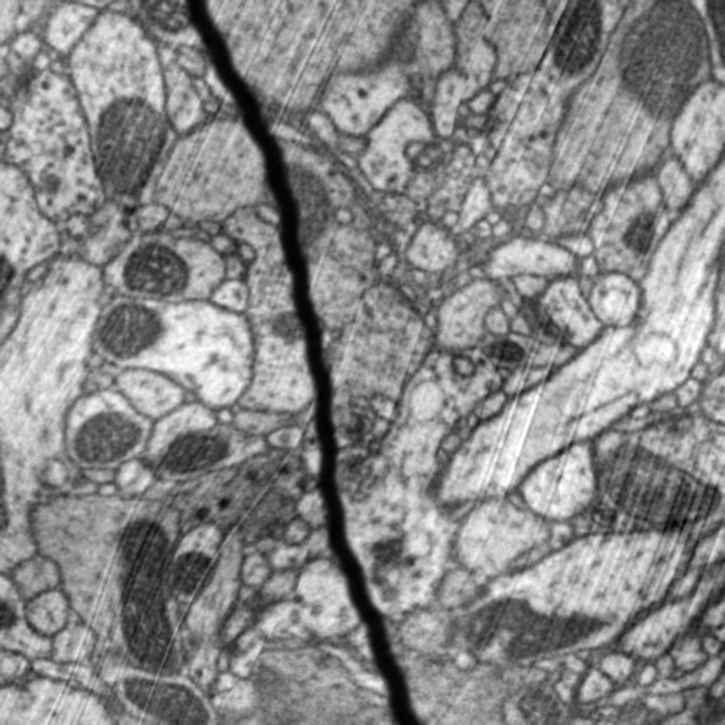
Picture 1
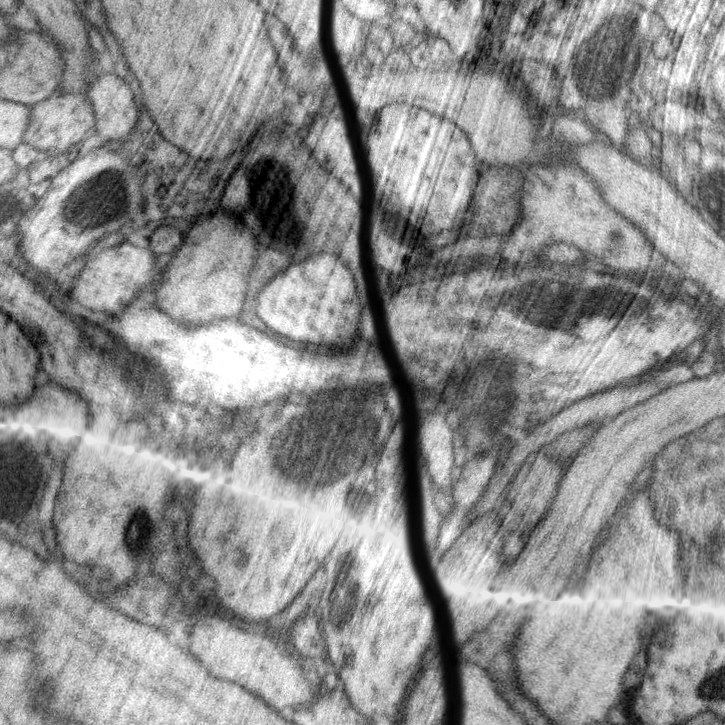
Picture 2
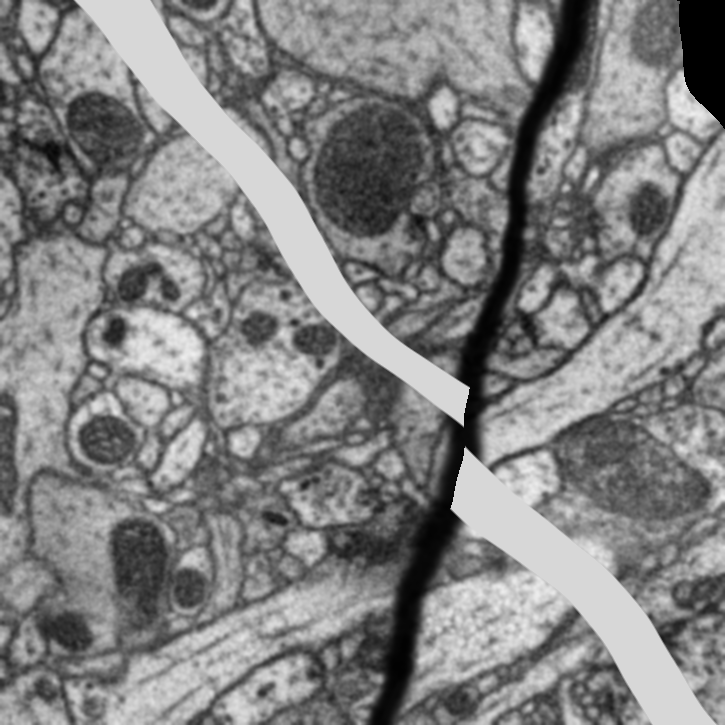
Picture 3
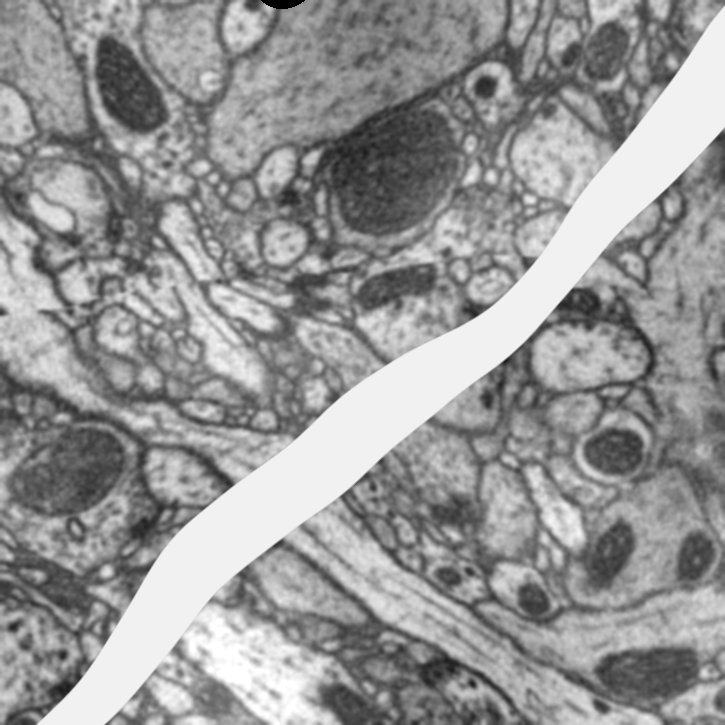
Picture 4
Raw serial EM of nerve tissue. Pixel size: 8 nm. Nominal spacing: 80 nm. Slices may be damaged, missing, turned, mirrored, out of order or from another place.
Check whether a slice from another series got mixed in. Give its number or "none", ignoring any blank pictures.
2

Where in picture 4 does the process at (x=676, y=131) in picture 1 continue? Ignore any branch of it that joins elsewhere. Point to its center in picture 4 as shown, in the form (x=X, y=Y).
(x=3, y=117)

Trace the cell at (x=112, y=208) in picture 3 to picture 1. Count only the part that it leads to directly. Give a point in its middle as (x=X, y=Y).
(x=109, y=234)

